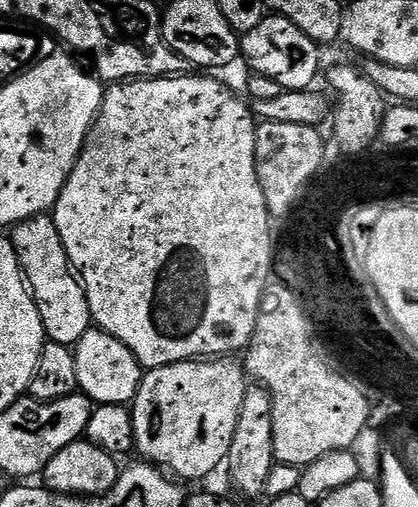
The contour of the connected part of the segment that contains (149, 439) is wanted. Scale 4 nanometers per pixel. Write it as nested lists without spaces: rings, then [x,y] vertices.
[[[228,355],[179,361],[173,365],[147,370],[130,406],[136,440],[135,452],[140,452],[145,462],[163,467],[173,478],[184,483],[200,481],[203,477],[210,476],[219,465],[221,468],[228,460],[234,427],[238,427],[238,415],[242,411],[242,395],[246,395],[249,384],[243,364]]]

